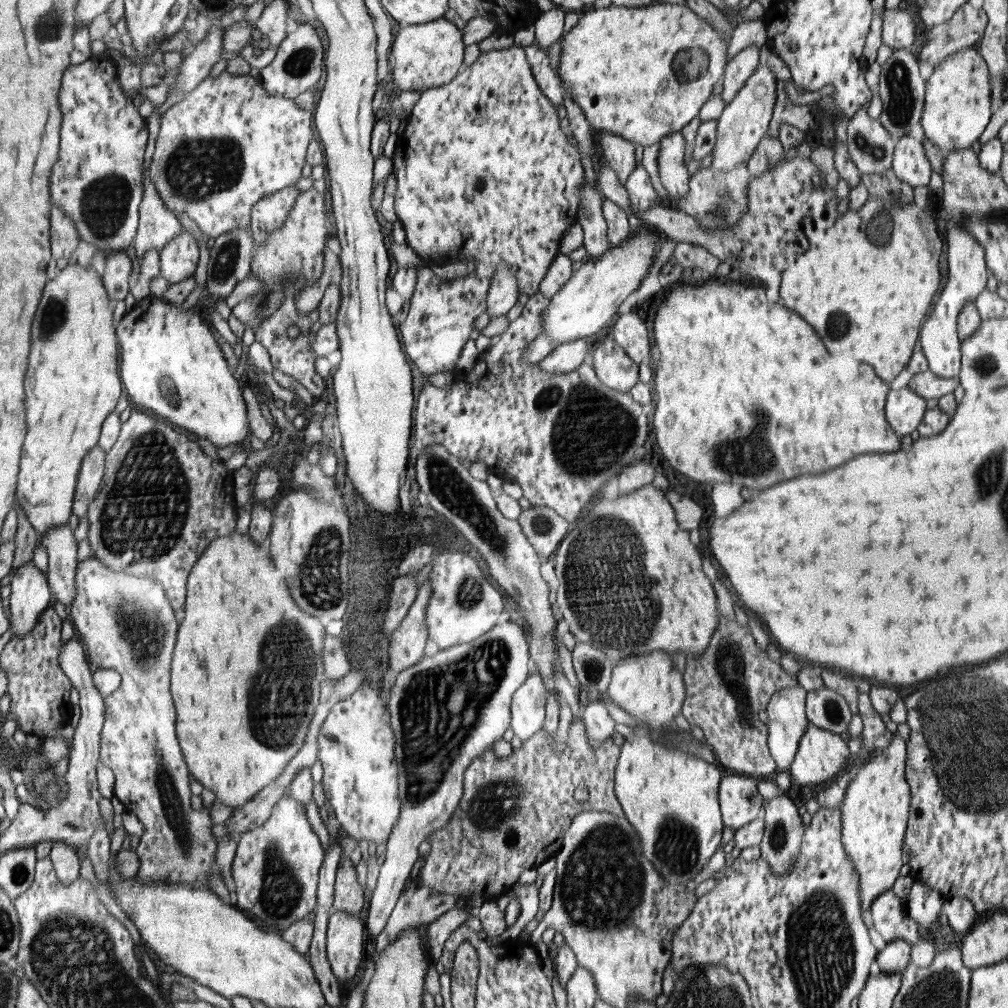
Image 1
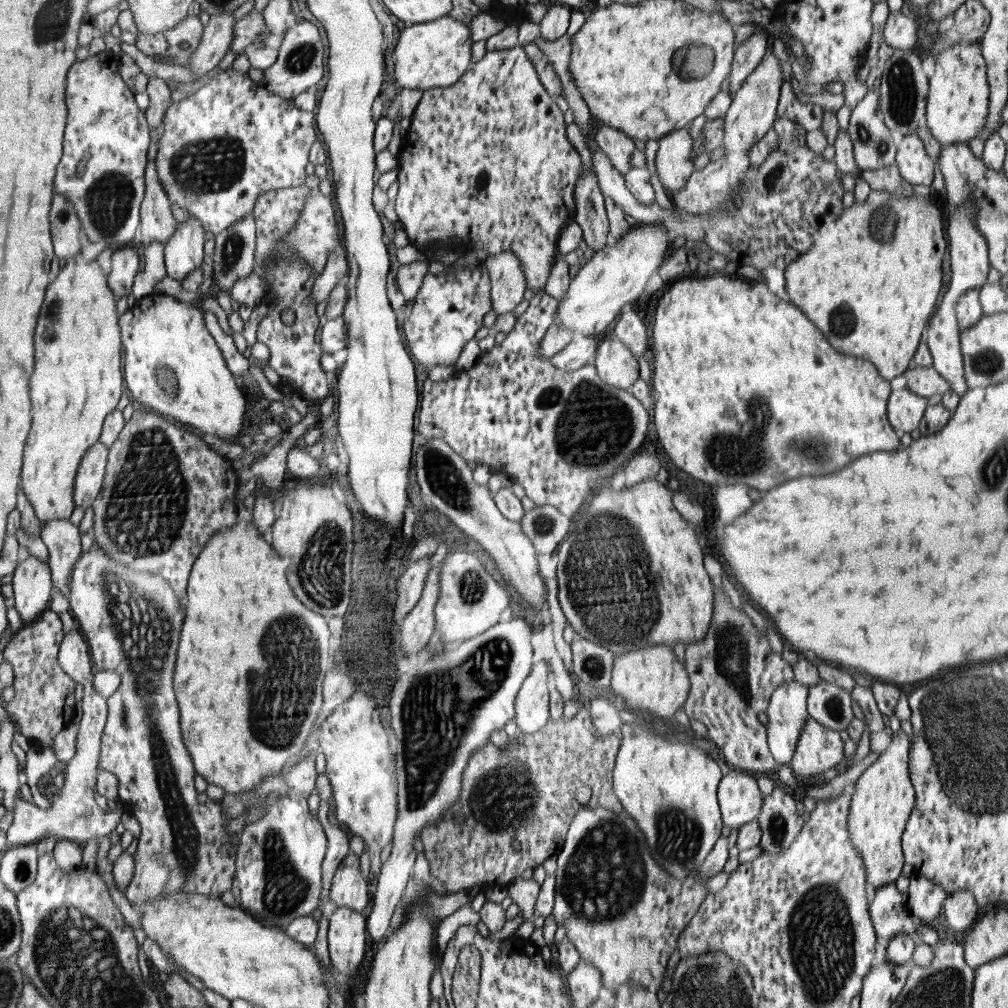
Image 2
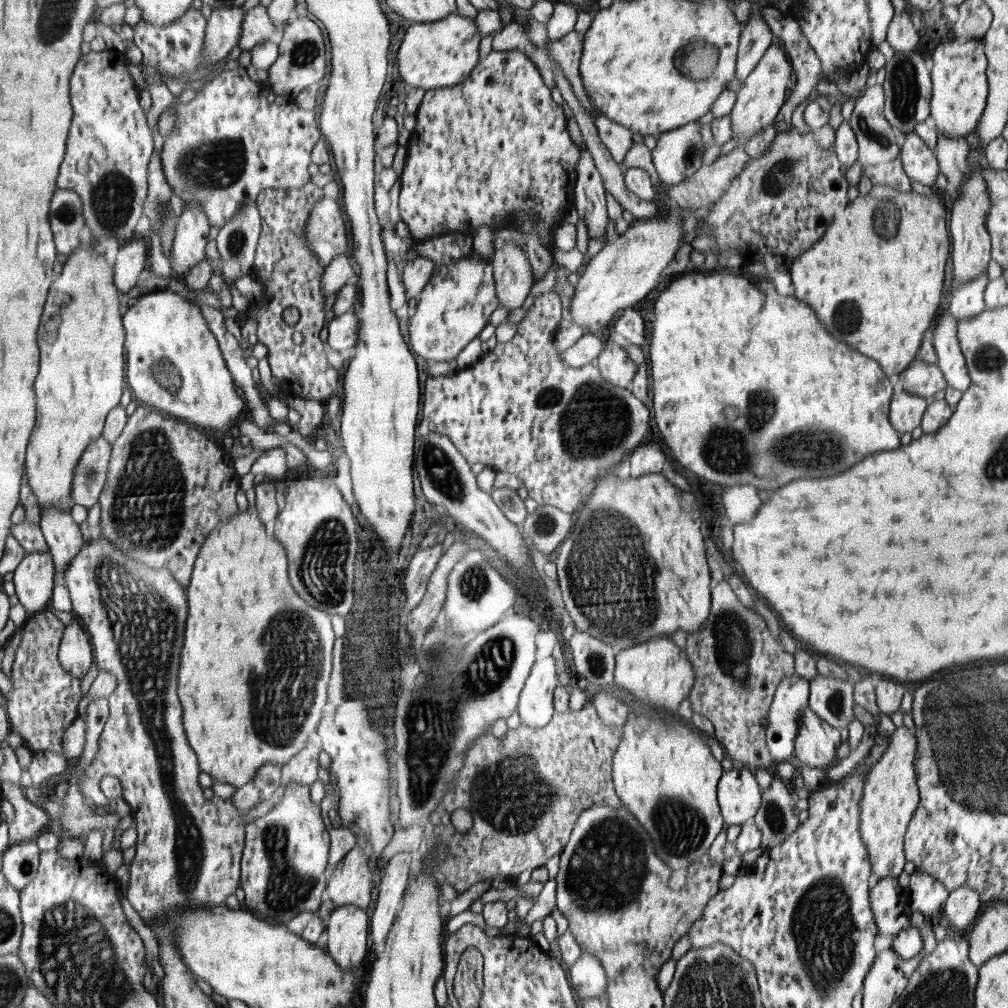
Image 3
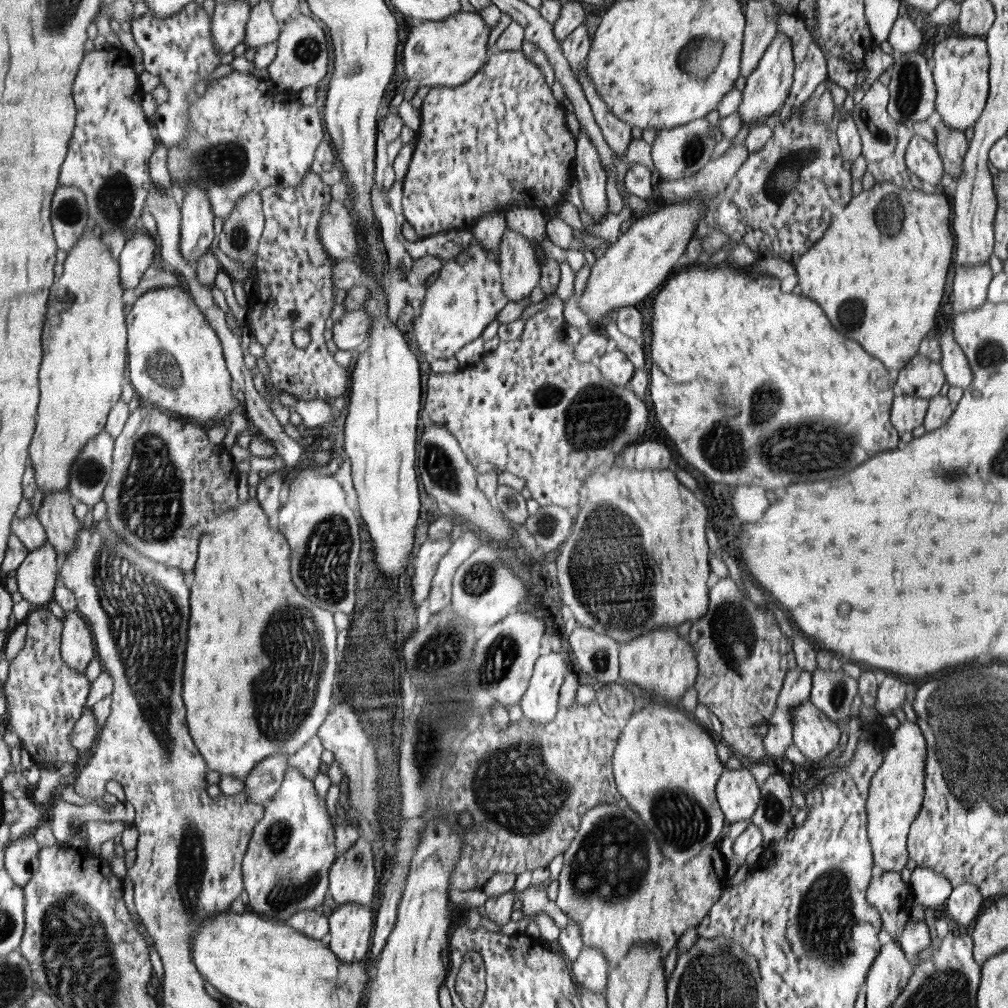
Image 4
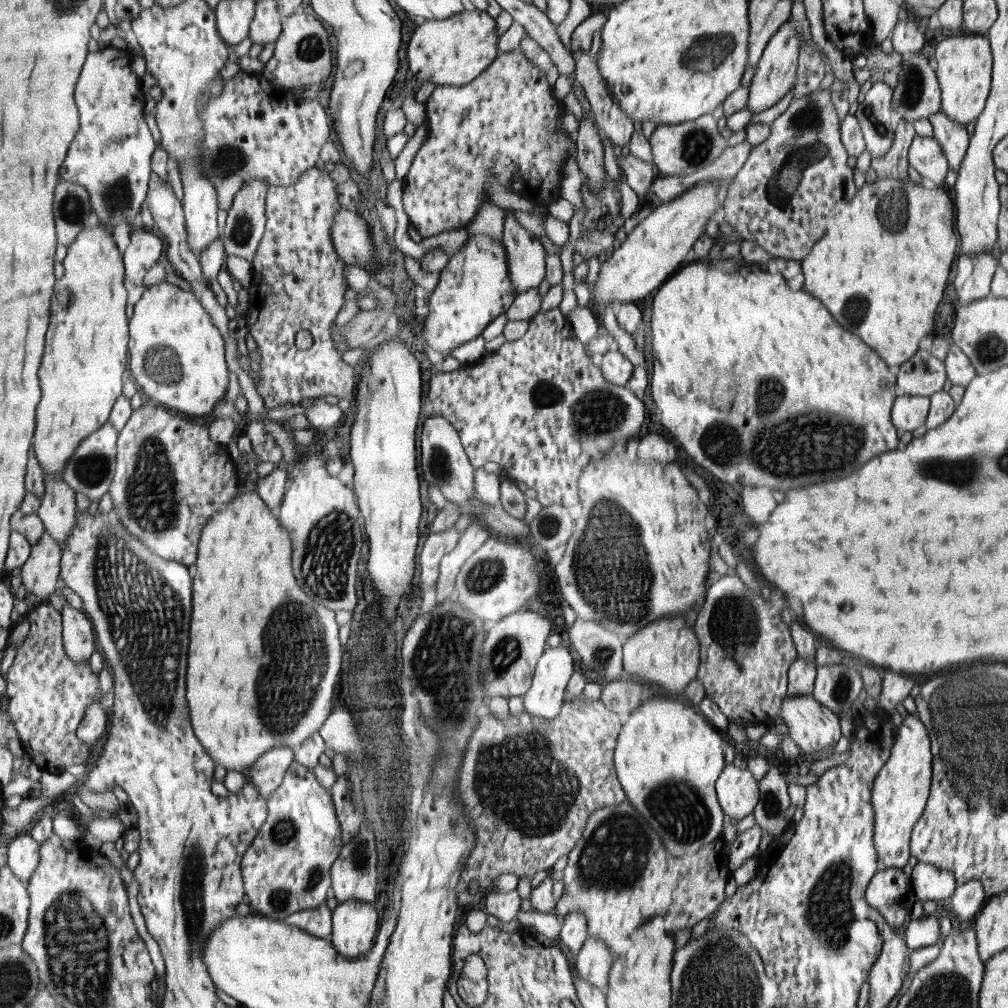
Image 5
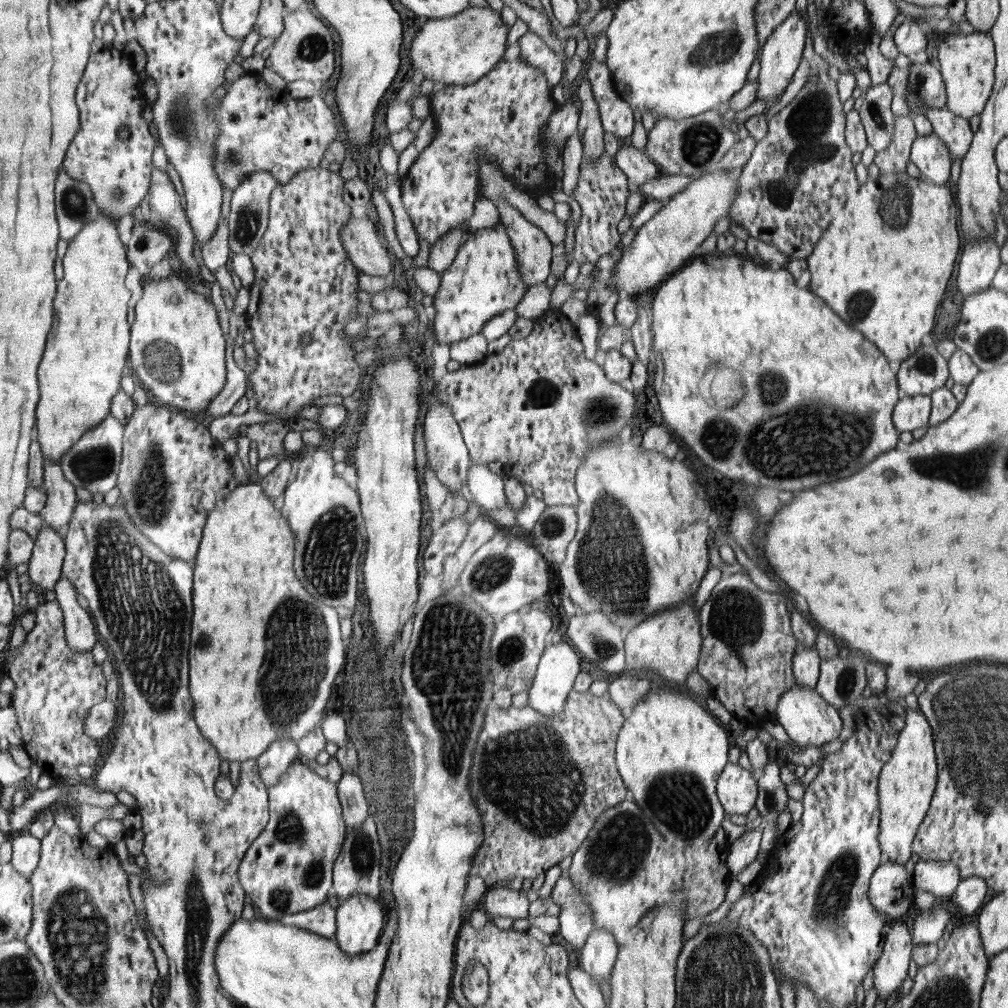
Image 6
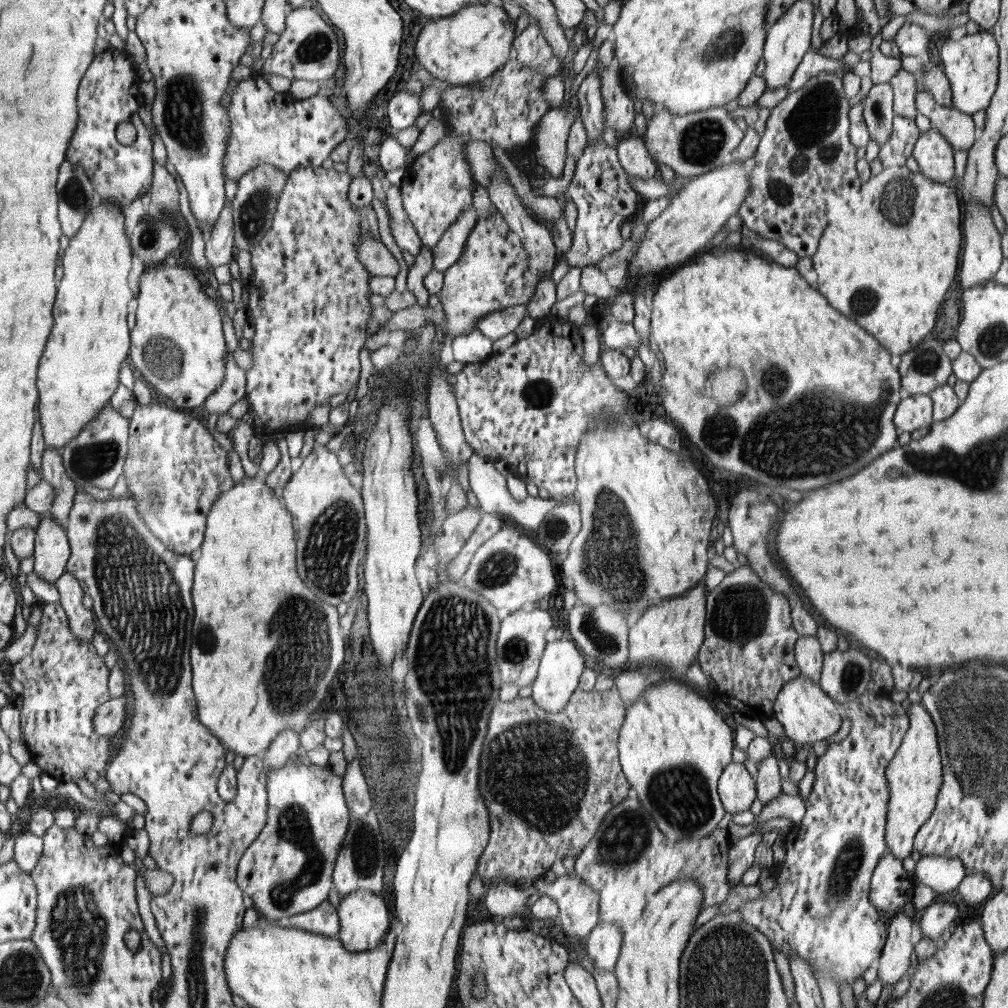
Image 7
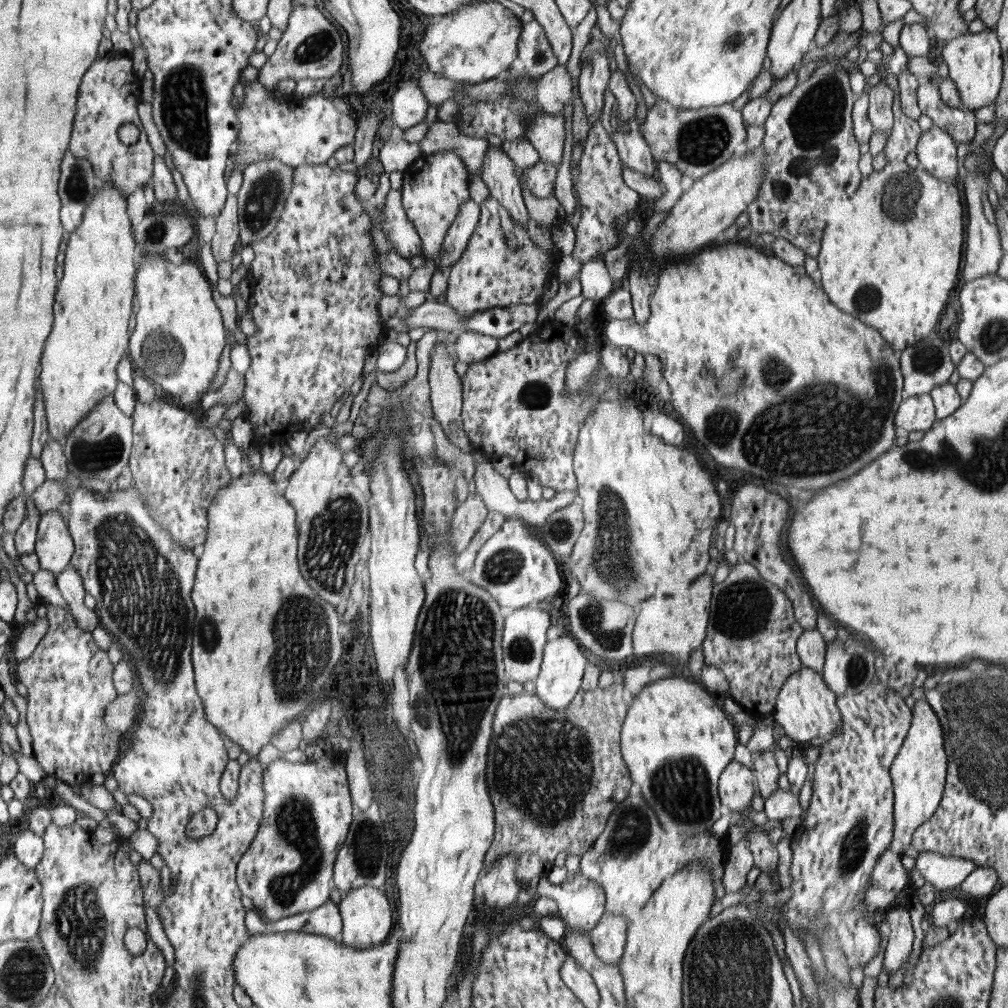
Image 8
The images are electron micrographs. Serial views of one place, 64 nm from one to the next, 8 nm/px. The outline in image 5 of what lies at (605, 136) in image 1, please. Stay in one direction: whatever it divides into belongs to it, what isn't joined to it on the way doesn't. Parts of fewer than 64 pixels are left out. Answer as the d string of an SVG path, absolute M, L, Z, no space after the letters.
M576 53L574 58L575 80L583 88L590 103L594 122L617 150L627 146L634 134L633 121L624 114L620 104L616 104L616 100L608 92L594 57L586 53Z

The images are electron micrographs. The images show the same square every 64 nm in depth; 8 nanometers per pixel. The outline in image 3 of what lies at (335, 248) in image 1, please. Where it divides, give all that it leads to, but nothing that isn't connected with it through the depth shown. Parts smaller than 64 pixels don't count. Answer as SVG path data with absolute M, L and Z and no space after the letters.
M342 254L333 260L333 263L328 264L323 270L322 279L320 279L320 291L323 296L326 296L326 312L329 316L334 317L331 312L331 306L335 302L335 295L342 286L348 282L348 279L356 278L352 264L348 261L348 256Z

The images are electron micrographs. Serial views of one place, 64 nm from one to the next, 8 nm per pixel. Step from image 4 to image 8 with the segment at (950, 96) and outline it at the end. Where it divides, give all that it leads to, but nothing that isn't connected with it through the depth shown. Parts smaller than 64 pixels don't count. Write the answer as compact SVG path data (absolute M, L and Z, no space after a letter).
M993 28L972 34L967 32L959 37L954 36L942 48L942 58L947 64L946 73L956 84L963 110L976 111L978 108L993 104L1002 87L1002 65L1004 65L1002 46Z

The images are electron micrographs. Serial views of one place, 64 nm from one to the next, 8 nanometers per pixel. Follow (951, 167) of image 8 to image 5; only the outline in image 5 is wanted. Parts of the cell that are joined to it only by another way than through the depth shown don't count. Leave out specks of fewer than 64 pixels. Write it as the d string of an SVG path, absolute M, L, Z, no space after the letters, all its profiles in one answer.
M916 135L909 148L908 164L919 171L922 178L942 186L948 172L948 160L942 146L933 137Z

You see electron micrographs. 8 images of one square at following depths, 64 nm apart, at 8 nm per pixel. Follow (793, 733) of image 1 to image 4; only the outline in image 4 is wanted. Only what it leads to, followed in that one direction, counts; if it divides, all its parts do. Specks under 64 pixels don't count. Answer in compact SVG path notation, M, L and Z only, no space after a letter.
M799 666L790 671L778 695L778 706L768 722L765 746L770 756L783 757L793 744L792 707L808 702L812 690L812 672Z

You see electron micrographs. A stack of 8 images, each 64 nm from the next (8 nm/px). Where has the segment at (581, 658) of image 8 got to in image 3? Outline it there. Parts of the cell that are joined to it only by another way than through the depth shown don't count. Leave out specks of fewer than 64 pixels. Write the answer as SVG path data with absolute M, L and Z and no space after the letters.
M546 650L535 660L531 672L520 693L517 711L523 726L543 728L555 714L554 689L559 684L556 659Z

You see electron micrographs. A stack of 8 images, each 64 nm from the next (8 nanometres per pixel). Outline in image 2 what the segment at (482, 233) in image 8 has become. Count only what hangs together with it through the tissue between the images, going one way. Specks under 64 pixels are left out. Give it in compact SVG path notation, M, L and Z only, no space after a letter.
M465 267L424 276L422 287L413 300L412 313L404 321L406 344L409 345L414 363L424 365L427 370L454 365L464 345L482 327L484 315L493 309L490 299L493 284L486 268L484 271L481 268Z

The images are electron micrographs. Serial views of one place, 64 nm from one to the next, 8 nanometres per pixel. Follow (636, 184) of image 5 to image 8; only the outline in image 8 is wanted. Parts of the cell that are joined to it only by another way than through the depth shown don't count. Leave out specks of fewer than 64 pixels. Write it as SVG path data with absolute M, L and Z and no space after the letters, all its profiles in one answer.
M633 125L631 131L622 132L614 129L612 140L617 148L617 153L621 164L626 168L632 168L640 174L651 176L657 169L652 152L644 137L641 129Z

